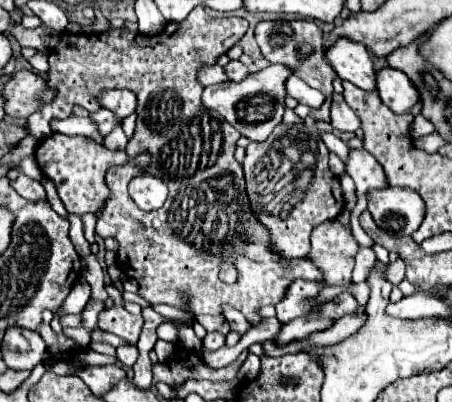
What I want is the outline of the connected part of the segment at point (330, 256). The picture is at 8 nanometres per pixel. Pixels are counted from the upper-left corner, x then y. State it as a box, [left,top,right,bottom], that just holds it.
[310,221,358,285]

